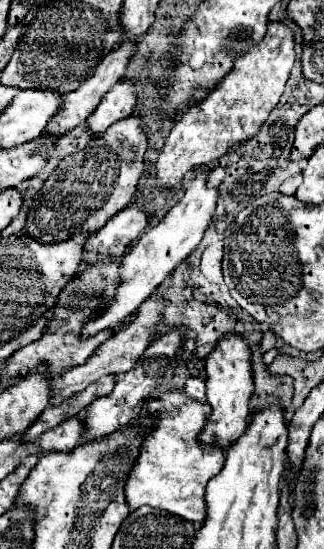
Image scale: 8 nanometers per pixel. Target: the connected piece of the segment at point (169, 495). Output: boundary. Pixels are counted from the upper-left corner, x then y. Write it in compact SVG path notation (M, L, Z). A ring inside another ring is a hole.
M167 392L151 396L141 416L151 414L151 410L159 414L157 424L155 430L145 438L141 446L141 456L127 478L125 484L127 504L131 510L147 504L151 508L177 514L189 522L203 522L207 516L205 486L215 474L221 472L223 456L223 448L219 446L201 448L199 442L199 434L211 414L211 406L207 402L193 400L183 392Z

